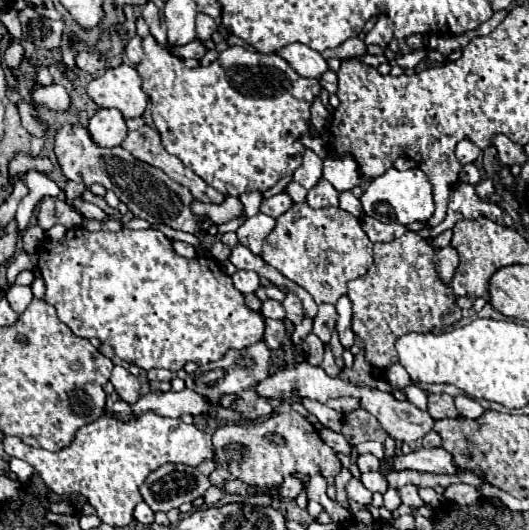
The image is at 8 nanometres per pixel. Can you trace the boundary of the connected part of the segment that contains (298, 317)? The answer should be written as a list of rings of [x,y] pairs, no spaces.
[[[281,288],[281,290],[287,294],[287,298],[285,298],[285,302],[283,302],[283,306],[285,306],[285,310],[287,310],[287,320],[291,320],[293,324],[301,324],[301,320],[305,318],[305,316],[303,316],[301,300],[299,300],[295,294],[287,292],[285,288]]]

